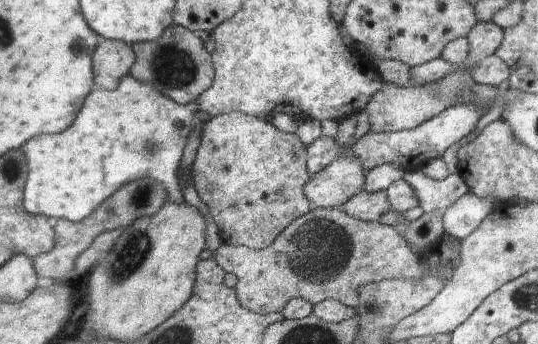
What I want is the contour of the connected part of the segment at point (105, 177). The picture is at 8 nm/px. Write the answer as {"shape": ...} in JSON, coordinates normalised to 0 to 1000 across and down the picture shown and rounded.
{"shape":[[[243,212],[229,227],[216,262],[178,253],[165,276],[165,299],[158,299],[158,323],[151,323],[151,346],[143,346],[128,381],[72,392],[69,404],[54,404],[46,427],[37,427],[54,456],[52,520],[45,544],[46,616],[87,628],[99,642],[108,634],[154,642],[234,532],[266,517],[301,532],[312,552],[318,587],[344,587],[331,535],[331,488],[351,384],[370,331],[364,294],[338,308],[292,265],[277,238],[251,230]]]}

